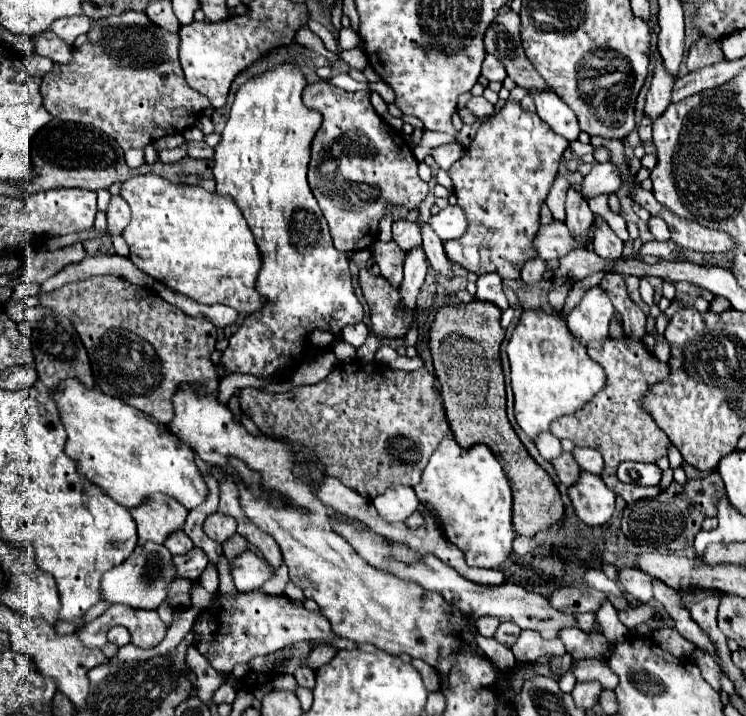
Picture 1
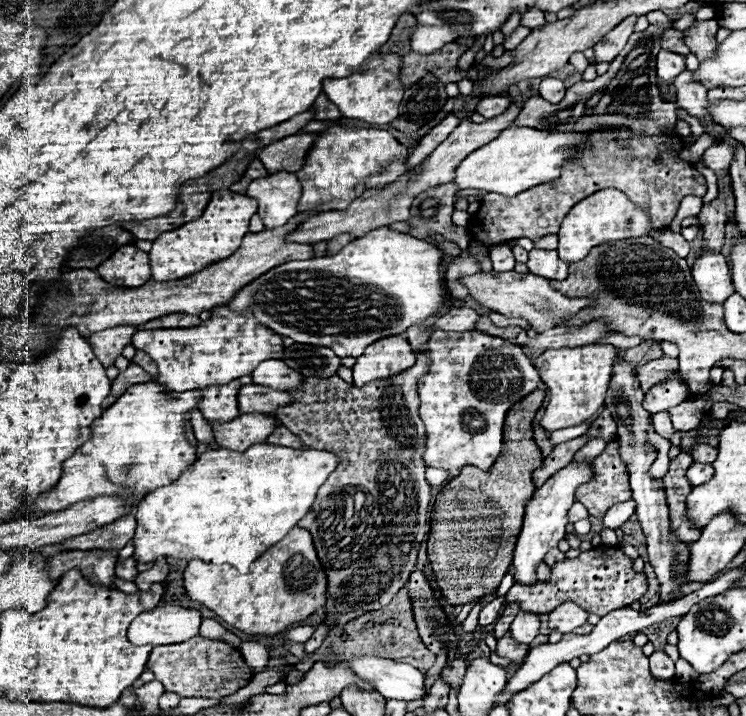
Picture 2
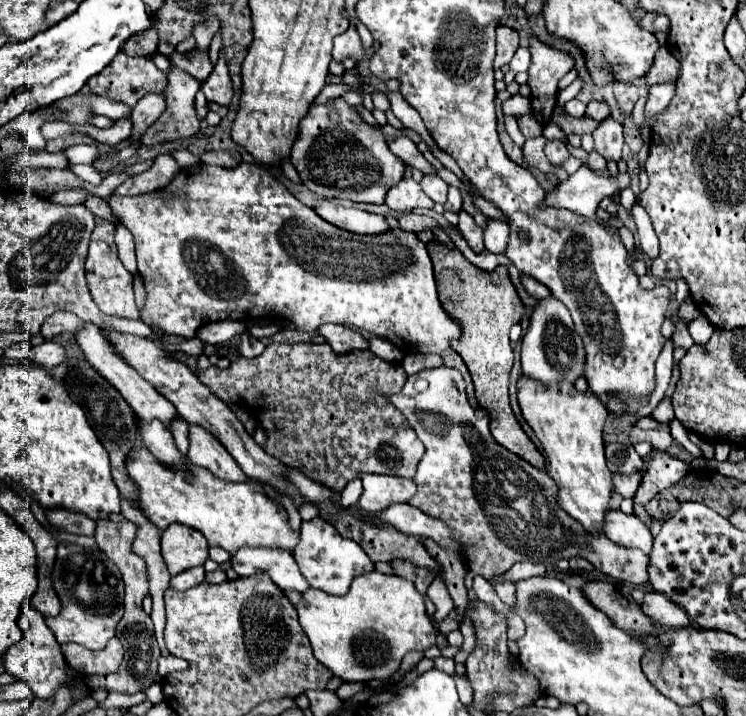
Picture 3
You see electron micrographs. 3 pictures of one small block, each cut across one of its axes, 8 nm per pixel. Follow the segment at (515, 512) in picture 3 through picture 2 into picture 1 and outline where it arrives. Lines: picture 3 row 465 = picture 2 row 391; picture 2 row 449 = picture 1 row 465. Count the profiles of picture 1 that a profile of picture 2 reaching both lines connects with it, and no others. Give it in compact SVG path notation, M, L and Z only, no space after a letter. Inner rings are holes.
M452 436L444 438L430 456L414 492L420 502L436 510L446 538L464 552L468 566L498 568L512 554L512 542L516 538L512 524L512 490L498 458L486 444L462 448Z

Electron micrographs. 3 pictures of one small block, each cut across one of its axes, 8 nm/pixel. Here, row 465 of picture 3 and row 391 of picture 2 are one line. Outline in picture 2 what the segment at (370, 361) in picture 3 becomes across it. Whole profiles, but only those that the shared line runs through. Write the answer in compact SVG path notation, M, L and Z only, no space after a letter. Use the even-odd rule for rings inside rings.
M418 354L416 364L406 372L382 380L372 380L362 388L356 388L338 376L304 378L298 388L286 390L292 396L292 402L276 408L278 422L284 424L294 436L298 436L302 446L328 450L340 460L338 468L320 486L310 512L298 522L298 526L312 534L318 560L326 570L328 600L324 606L324 624L328 626L342 626L366 612L384 608L408 582L416 566L420 542L430 530L432 494L430 484L424 478L426 464L422 456L426 452L426 432L422 420L418 420L418 382L424 374L428 374L428 368L430 358L426 354Z

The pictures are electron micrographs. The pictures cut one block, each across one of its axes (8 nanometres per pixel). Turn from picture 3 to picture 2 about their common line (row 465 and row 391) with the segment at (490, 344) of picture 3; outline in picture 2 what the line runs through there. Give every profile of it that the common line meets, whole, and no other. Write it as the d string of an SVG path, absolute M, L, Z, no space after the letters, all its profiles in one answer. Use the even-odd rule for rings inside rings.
M536 388L508 410L502 454L488 472L468 464L436 496L428 536L428 558L438 588L450 604L466 604L494 592L512 564L524 508L534 492L532 472L542 464L540 450L532 438L532 420L544 394L544 388Z

